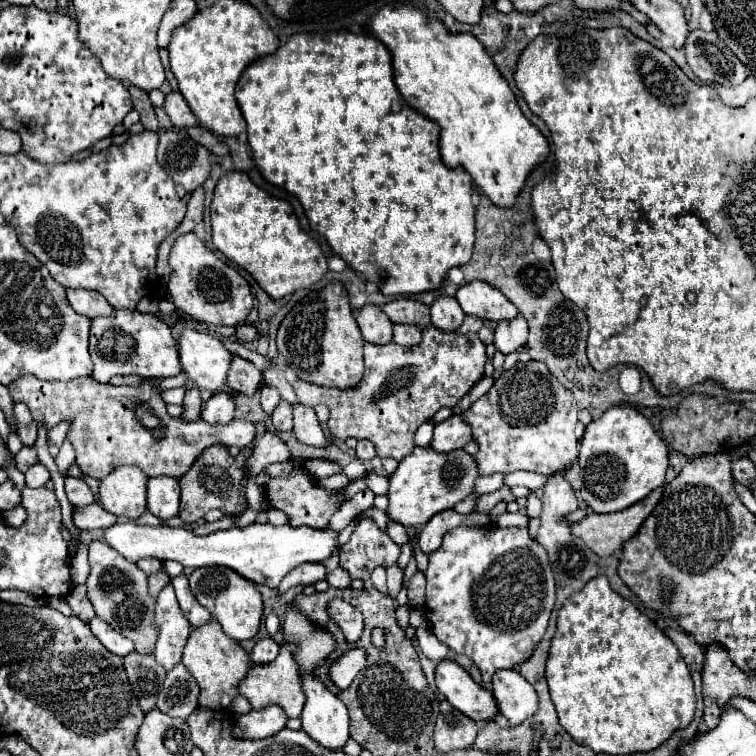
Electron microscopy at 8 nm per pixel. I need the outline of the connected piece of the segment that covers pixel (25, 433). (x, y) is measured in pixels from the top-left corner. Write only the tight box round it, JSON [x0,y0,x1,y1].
[15,403,37,447]

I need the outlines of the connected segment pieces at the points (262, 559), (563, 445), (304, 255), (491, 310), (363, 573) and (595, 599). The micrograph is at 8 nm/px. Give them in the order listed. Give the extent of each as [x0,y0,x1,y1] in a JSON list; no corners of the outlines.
[[105,521,337,587],[461,361,577,477],[211,171,329,299],[457,281,517,321],[339,517,401,581],[545,575,697,755]]

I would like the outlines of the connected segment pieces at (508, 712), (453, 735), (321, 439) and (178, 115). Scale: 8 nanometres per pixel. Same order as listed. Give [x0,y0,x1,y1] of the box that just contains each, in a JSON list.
[[491,671,537,725],[435,701,477,753],[293,405,327,447],[165,91,197,129]]

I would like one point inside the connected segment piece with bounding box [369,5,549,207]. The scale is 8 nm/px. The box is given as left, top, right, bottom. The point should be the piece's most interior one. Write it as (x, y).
(449, 77)

